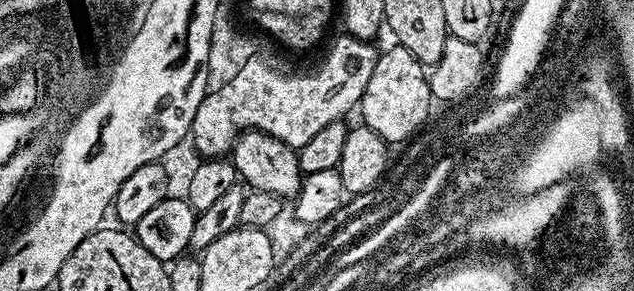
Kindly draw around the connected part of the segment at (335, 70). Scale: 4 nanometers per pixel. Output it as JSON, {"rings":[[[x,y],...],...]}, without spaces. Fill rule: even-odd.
{"rings":[[[350,36],[342,37],[332,44],[331,51],[308,74],[290,74],[287,70],[279,70],[273,59],[263,54],[248,53],[240,64],[241,72],[225,88],[211,94],[204,93],[201,108],[197,108],[197,116],[193,116],[189,135],[189,142],[195,145],[196,152],[200,154],[198,157],[206,160],[230,155],[235,139],[245,130],[262,130],[285,145],[298,148],[309,144],[309,140],[313,140],[321,128],[329,128],[329,124],[346,119],[346,114],[362,103],[363,93],[369,84],[369,76],[373,76],[380,51],[374,50],[371,42]]]}

